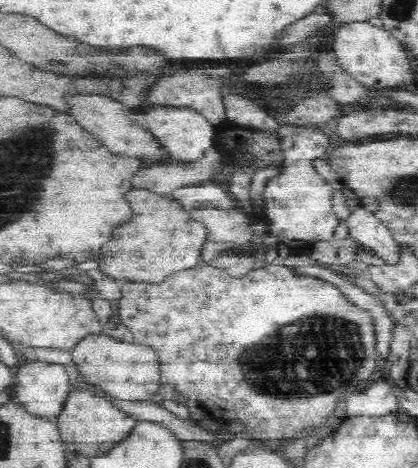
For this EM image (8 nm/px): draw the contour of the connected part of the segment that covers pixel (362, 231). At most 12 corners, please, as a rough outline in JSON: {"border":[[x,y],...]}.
{"border":[[359,206],[348,232],[388,265],[401,244],[373,213]]}

